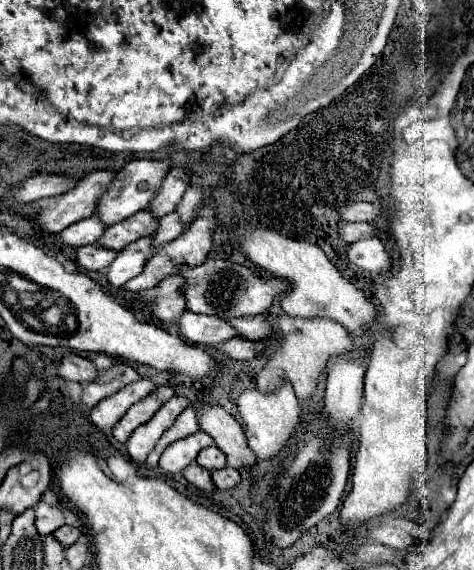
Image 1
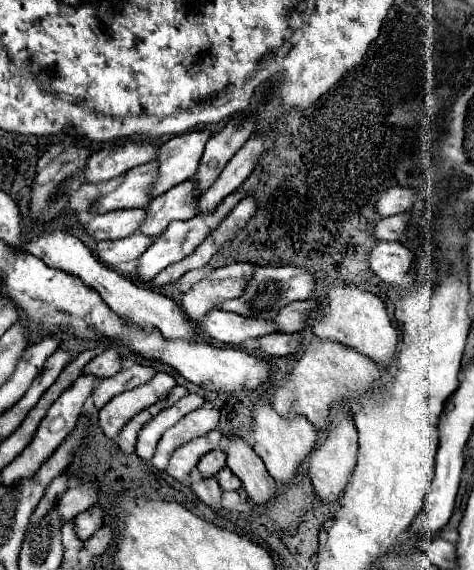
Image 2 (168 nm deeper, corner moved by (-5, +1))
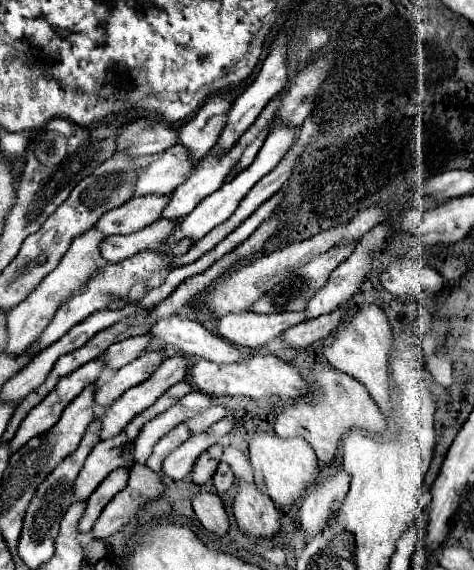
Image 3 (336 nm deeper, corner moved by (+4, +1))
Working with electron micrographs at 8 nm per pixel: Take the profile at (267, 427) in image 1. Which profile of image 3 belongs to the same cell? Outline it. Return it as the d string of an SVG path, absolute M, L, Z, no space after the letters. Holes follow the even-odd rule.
M272 431L254 433L250 441L250 461L252 461L256 485L264 487L264 493L280 509L290 509L300 497L304 497L304 491L308 491L308 487L316 483L316 471L320 471L316 453L308 443L304 443L302 437L282 439Z

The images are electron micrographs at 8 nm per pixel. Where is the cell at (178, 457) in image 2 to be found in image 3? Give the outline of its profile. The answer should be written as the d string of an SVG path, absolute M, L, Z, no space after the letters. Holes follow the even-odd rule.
M224 417L222 421L214 423L208 431L192 435L184 445L180 445L176 451L172 451L166 461L164 461L164 475L168 475L170 479L178 481L184 479L186 475L190 475L196 459L200 453L204 453L204 449L208 449L210 445L218 443L220 437L228 435L234 427L234 417Z

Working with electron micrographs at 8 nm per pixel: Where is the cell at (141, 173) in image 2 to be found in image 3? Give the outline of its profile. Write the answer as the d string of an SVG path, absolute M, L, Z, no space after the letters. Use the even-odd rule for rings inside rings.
M176 143L168 151L160 153L154 163L140 173L134 195L170 195L180 183L184 183L184 179L188 179L188 171L192 171L188 151Z

